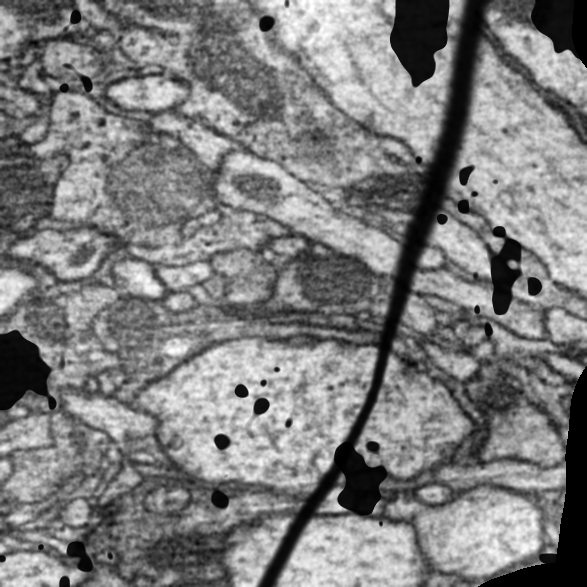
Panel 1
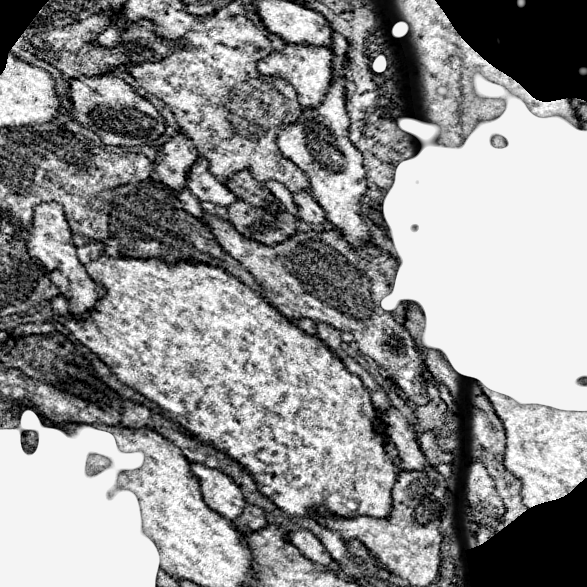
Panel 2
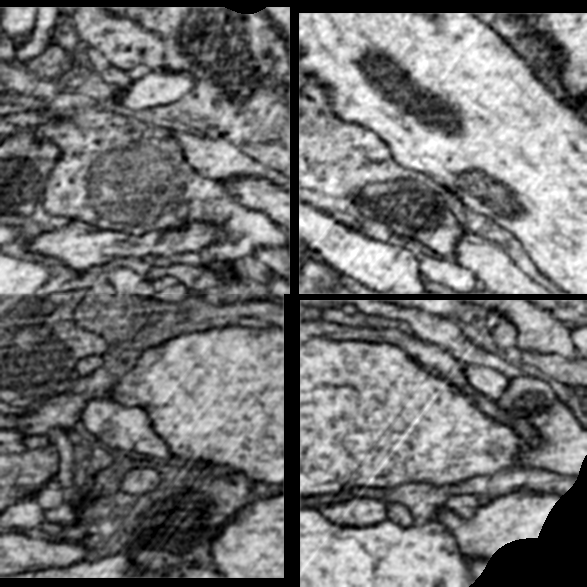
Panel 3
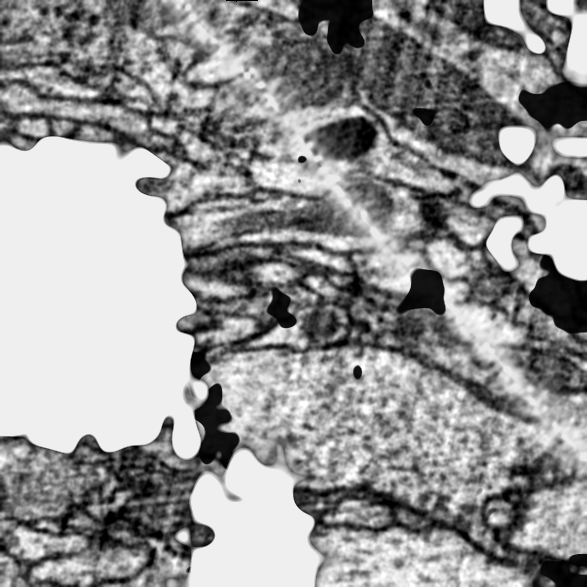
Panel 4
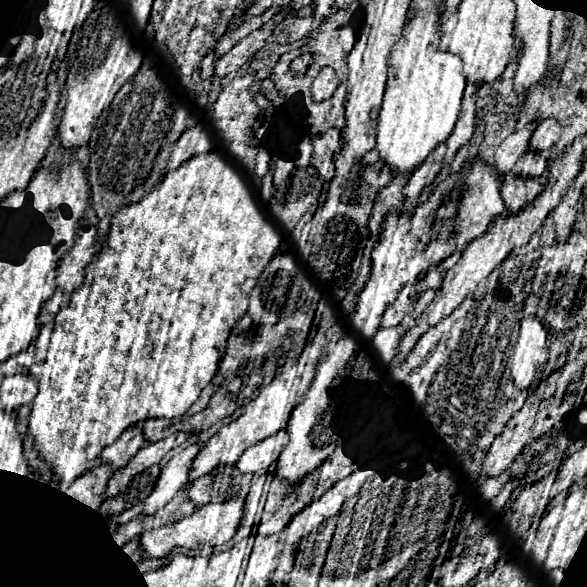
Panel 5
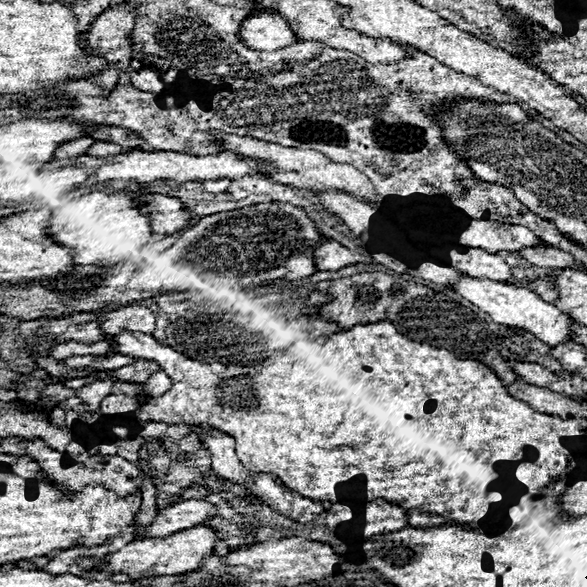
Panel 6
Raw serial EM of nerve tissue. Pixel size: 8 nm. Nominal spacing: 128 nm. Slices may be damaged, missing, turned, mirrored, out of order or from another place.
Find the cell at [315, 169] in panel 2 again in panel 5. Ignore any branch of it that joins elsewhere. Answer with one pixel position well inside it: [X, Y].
[270, 410]

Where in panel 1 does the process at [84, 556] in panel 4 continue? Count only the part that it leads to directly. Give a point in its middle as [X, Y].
[30, 571]

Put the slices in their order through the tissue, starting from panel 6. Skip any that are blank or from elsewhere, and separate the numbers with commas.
6, 5, 4, 3, 1, 2

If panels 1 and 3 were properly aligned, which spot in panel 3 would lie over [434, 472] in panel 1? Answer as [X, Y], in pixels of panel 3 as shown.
[455, 484]

